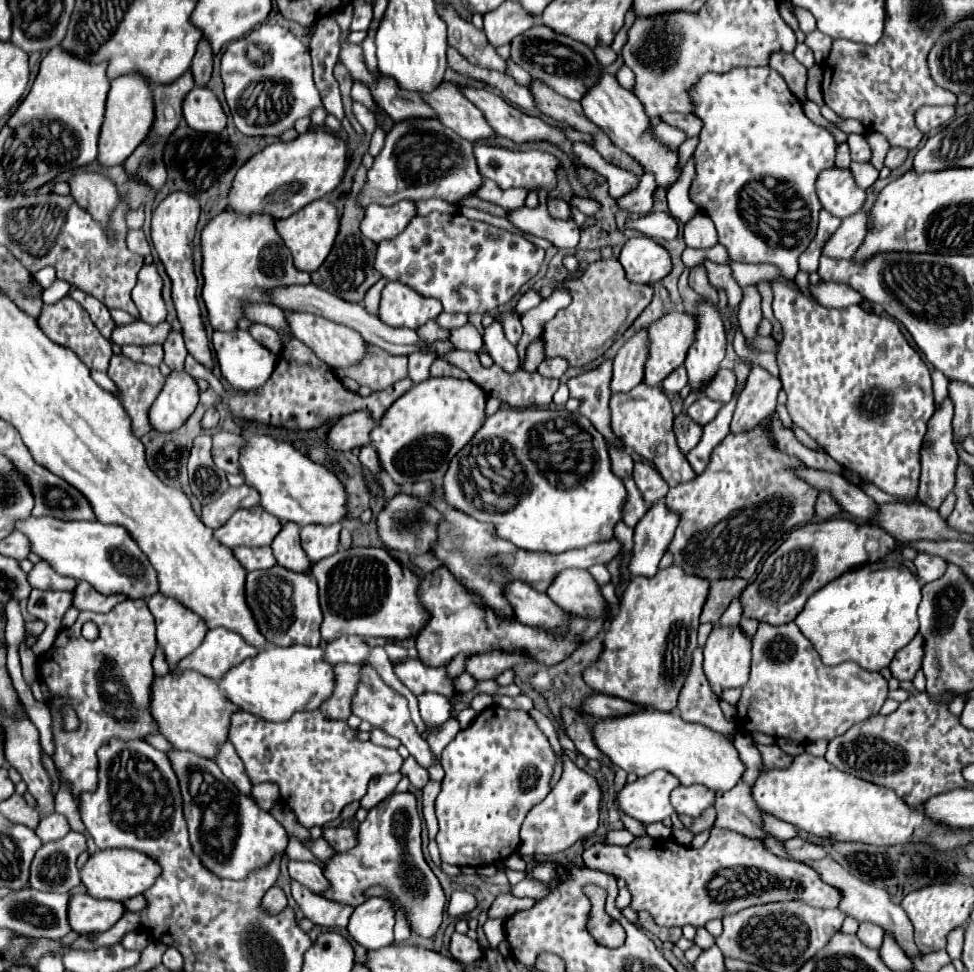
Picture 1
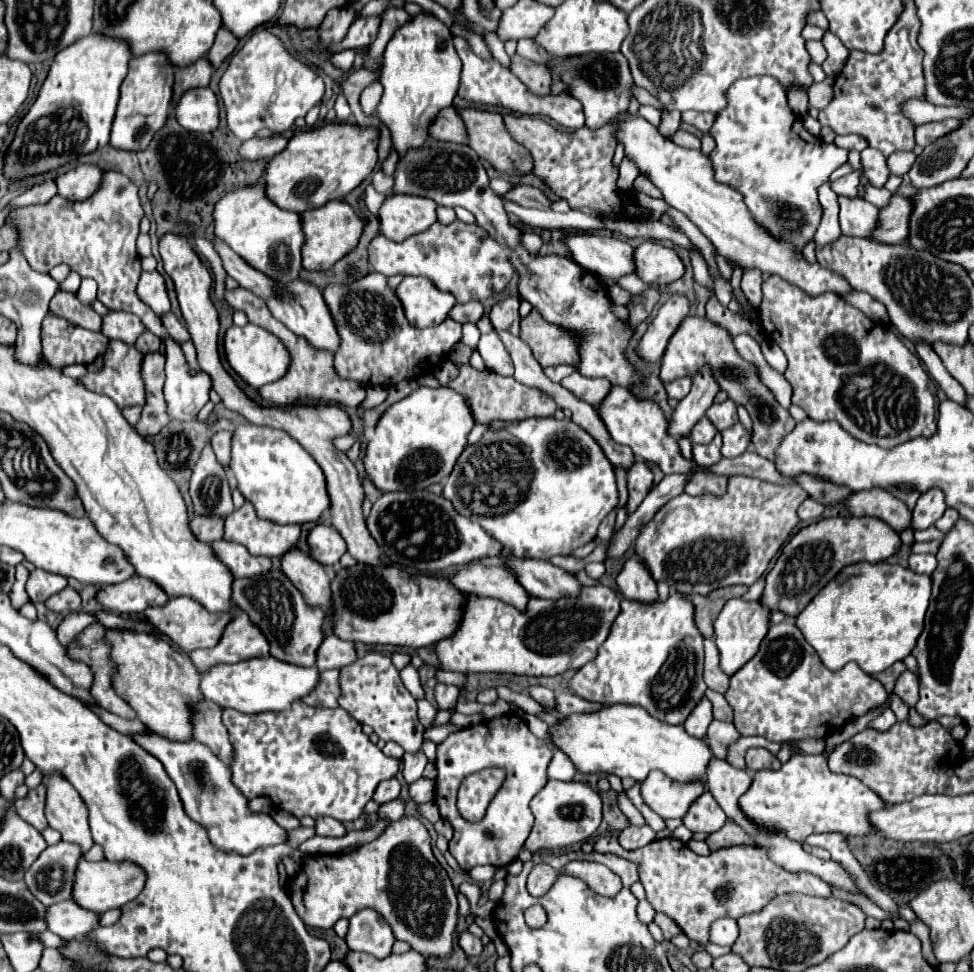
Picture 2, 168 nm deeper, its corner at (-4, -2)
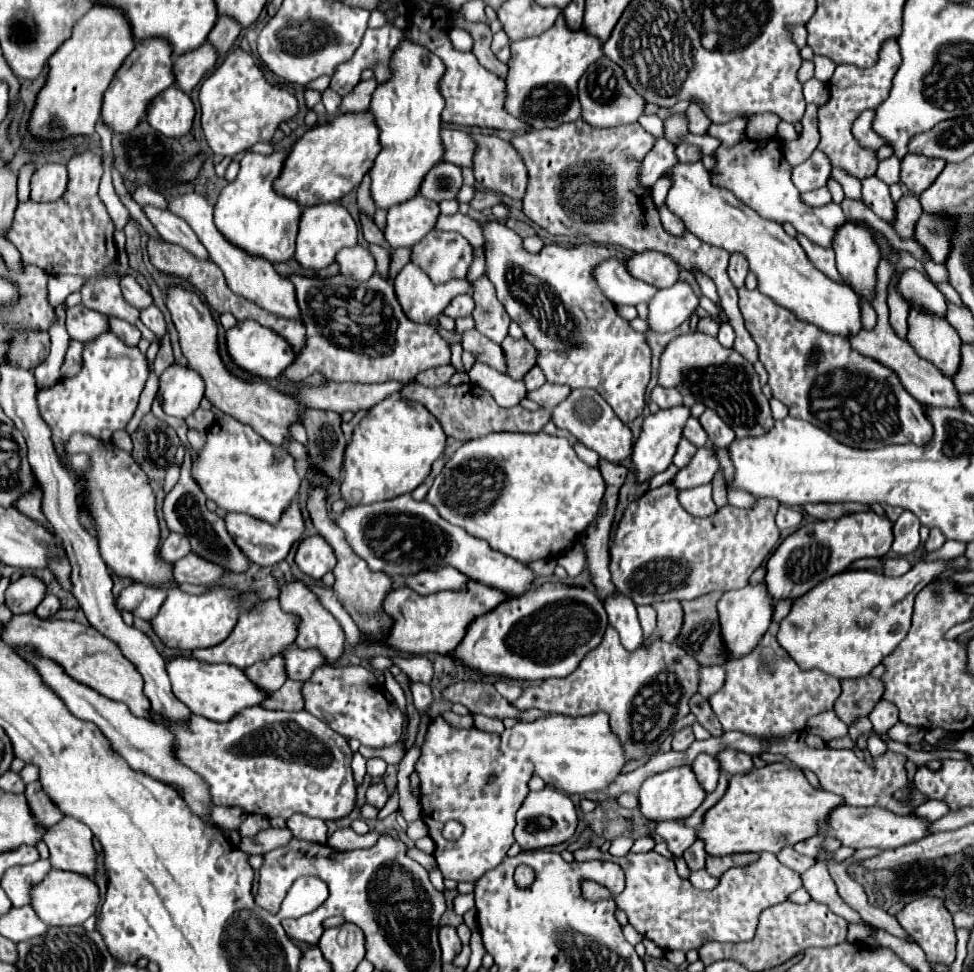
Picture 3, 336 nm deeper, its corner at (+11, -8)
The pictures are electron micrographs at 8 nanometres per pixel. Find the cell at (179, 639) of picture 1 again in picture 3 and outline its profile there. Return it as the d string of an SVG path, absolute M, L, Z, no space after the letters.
M173 587L167 593L165 603L161 605L161 611L157 617L151 619L151 627L155 635L171 649L199 649L199 647L213 647L219 645L229 637L233 631L237 617L239 617L239 599L237 591L225 589L225 587L213 587L205 595L187 595L181 589Z

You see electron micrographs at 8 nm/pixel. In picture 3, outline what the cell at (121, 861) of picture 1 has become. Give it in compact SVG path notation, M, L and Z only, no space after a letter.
M51 869L51 873L31 891L33 897L33 909L47 925L81 925L85 919L95 915L97 905L101 901L99 887L95 879L89 879L87 875L77 875L71 871Z

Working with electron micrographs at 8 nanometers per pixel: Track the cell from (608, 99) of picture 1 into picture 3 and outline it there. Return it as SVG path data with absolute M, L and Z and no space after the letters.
M701 161L677 163L667 175L671 181L665 205L677 215L689 233L701 241L721 247L727 253L741 253L749 261L749 271L757 277L761 293L771 297L777 305L795 313L801 321L815 323L823 331L833 331L845 337L853 337L861 331L859 299L845 285L827 279L817 267L813 267L797 243L775 221L767 221L753 213L745 203L741 205L733 193L711 185L711 175Z

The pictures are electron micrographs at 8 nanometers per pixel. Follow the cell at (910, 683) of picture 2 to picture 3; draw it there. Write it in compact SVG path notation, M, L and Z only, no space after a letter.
M881 699L875 709L869 713L869 719L873 723L873 731L877 733L887 733L889 727L893 727L893 723L899 721L899 715L897 715L897 707L893 707L889 701Z

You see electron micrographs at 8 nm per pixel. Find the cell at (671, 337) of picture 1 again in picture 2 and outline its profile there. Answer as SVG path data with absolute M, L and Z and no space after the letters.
M686 317L684 323L680 325L680 329L672 335L672 339L664 351L660 379L662 379L662 383L670 383L680 377L694 377L706 365L712 367L712 373L714 373L720 389L726 391L728 397L736 405L746 407L746 411L754 423L752 445L758 455L772 461L772 457L776 457L776 445L780 445L780 437L784 437L784 433L788 433L788 429L794 429L796 421L790 417L788 409L780 407L774 393L760 381L756 365L744 361L738 355L734 343L732 343L732 335L724 327L708 321L706 317L704 319Z

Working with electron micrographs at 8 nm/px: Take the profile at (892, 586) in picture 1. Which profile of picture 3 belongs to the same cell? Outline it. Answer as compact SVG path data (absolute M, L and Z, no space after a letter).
M945 561L935 563L917 563L909 573L901 577L887 577L875 571L843 571L833 575L831 579L821 581L809 593L793 601L789 615L781 621L777 631L777 641L791 655L791 659L801 669L819 669L837 679L857 679L865 677L877 667L887 655L895 651L895 647L905 639L909 631L909 623L913 617L915 595L941 571L945 571Z

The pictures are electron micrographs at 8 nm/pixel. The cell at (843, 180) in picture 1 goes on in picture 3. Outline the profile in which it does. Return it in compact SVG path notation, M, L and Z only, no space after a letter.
M847 221L833 237L833 251L837 269L851 289L863 299L871 301L875 295L875 269L879 263L879 247L865 227Z

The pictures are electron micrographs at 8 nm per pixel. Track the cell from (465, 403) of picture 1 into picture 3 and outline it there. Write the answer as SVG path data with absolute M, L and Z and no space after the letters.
M399 393L389 395L369 409L347 445L341 479L341 495L345 503L363 505L387 501L415 491L429 477L431 465L443 455L445 445L445 431L441 431L437 419L433 419L421 403L407 401Z

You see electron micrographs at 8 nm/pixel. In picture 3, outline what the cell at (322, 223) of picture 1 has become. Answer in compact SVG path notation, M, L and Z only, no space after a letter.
M323 203L309 209L303 209L299 221L299 235L297 235L297 251L295 259L305 269L323 269L335 261L335 255L345 247L357 245L357 225L351 213L341 207L339 203Z

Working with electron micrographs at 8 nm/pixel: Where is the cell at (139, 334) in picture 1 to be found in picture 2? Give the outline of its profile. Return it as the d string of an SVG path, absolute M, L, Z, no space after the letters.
M108 311L106 315L102 315L102 333L108 339L120 339L120 341L134 343L142 331L144 331L142 321L132 313Z

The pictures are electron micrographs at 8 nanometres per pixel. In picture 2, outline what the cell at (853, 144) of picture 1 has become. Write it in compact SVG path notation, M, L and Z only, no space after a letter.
M864 149L860 155L862 155L862 165L864 165L868 181L874 187L884 187L890 177L886 157L882 153L876 153L876 149Z

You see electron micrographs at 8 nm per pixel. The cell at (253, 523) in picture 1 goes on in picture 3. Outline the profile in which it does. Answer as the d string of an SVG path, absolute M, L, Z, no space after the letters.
M293 501L289 505L289 509L285 511L285 519L281 519L277 525L269 525L265 521L253 519L251 515L231 511L231 513L225 515L225 527L227 527L229 535L233 537L235 545L241 547L241 551L245 553L245 557L251 563L255 563L259 567L267 567L267 565L275 565L275 563L283 561L287 557L291 545L301 539L301 533L303 533L303 517L301 517L301 511L299 511L297 501Z

